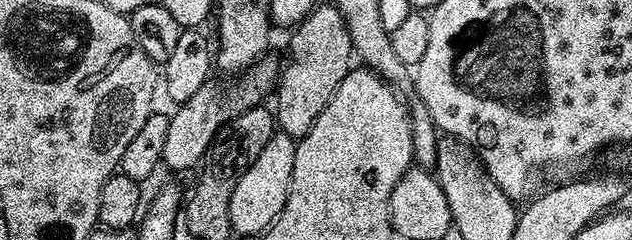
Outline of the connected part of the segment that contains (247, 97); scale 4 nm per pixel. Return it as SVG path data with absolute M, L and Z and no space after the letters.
M272 55L260 57L254 65L250 65L236 78L237 81L230 89L216 89L213 83L207 83L191 95L191 99L184 101L182 105L172 110L167 127L167 139L163 143L163 155L161 156L164 168L189 169L198 164L209 152L209 146L213 138L217 136L221 126L232 117L251 109L254 105L262 104L265 96L274 92L279 76L279 64Z

